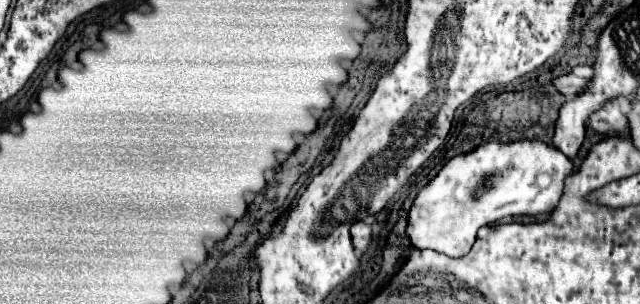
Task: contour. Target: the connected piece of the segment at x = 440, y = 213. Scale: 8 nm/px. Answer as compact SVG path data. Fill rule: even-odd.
M542 139L482 143L468 153L452 157L440 173L420 189L408 211L406 235L410 245L414 249L432 249L448 257L462 257L470 251L480 227L502 217L550 213L558 205L564 179L570 173L572 161Z

